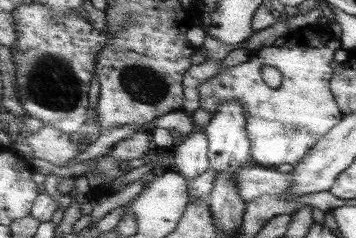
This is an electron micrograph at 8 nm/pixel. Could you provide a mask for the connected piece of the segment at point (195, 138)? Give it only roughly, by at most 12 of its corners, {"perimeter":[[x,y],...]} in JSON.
{"perimeter":[[199,128],[174,145],[169,162],[189,182],[209,167]]}

